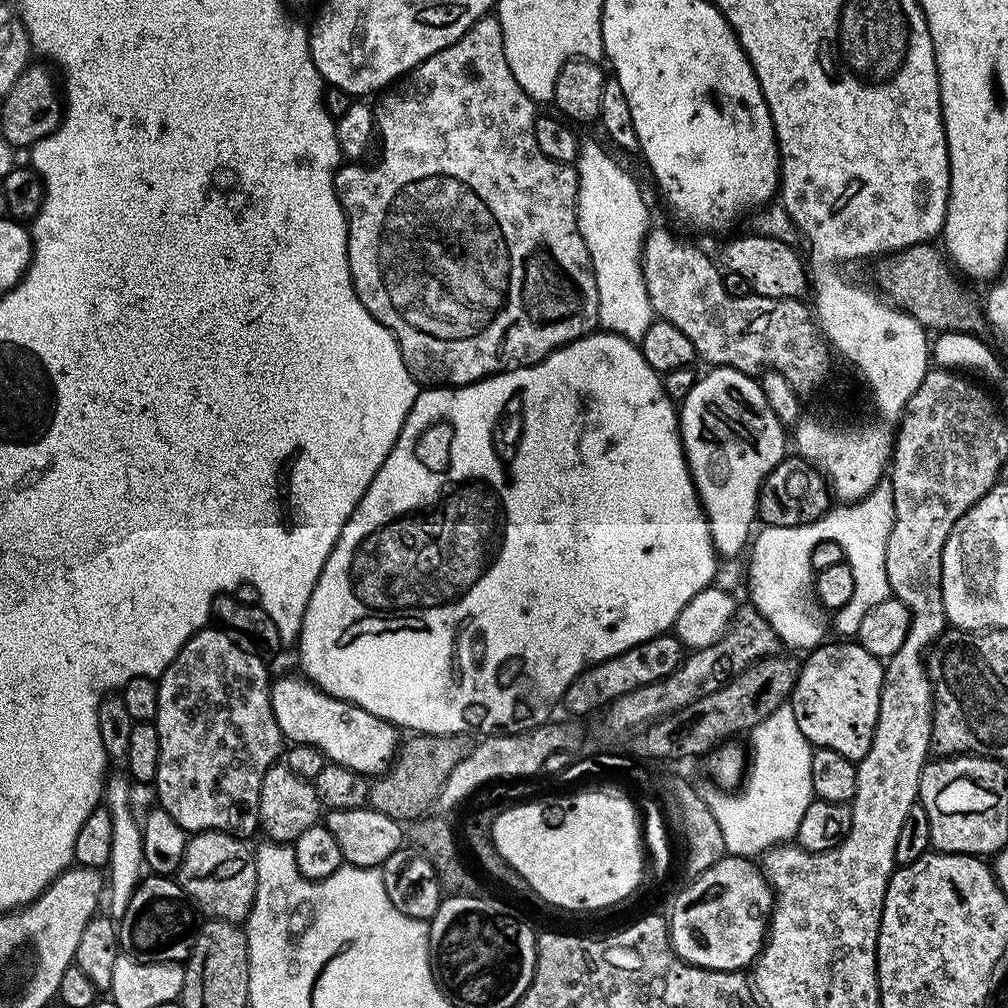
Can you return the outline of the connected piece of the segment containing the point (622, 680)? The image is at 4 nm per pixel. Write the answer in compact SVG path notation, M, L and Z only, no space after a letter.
M675 634L655 636L653 640L642 642L614 658L606 658L606 662L598 662L582 670L582 674L578 674L578 678L574 678L570 686L566 686L562 708L565 708L572 715L568 716L572 718L588 716L596 711L599 713L627 692L633 692L642 686L666 678L676 668L679 668L685 659L686 649Z

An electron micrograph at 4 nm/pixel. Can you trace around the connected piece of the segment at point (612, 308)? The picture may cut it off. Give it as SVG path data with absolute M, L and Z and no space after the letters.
M583 139L574 167L579 182L576 217L598 282L599 325L605 331L638 342L654 319L641 270L644 239L650 227L648 206L637 182L604 152L600 143Z

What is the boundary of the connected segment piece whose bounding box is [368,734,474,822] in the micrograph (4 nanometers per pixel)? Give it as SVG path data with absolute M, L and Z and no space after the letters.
M412 734L403 741L398 752L398 759L389 767L388 771L381 772L368 786L368 804L374 810L386 814L390 818L401 822L415 822L429 811L431 804L435 805L440 798L440 791L444 783L450 777L450 772L458 762L462 762L470 754L474 745L471 735L458 736L429 736L427 734Z

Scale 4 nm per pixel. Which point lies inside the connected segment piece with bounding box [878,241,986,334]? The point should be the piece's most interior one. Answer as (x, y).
(917, 280)

